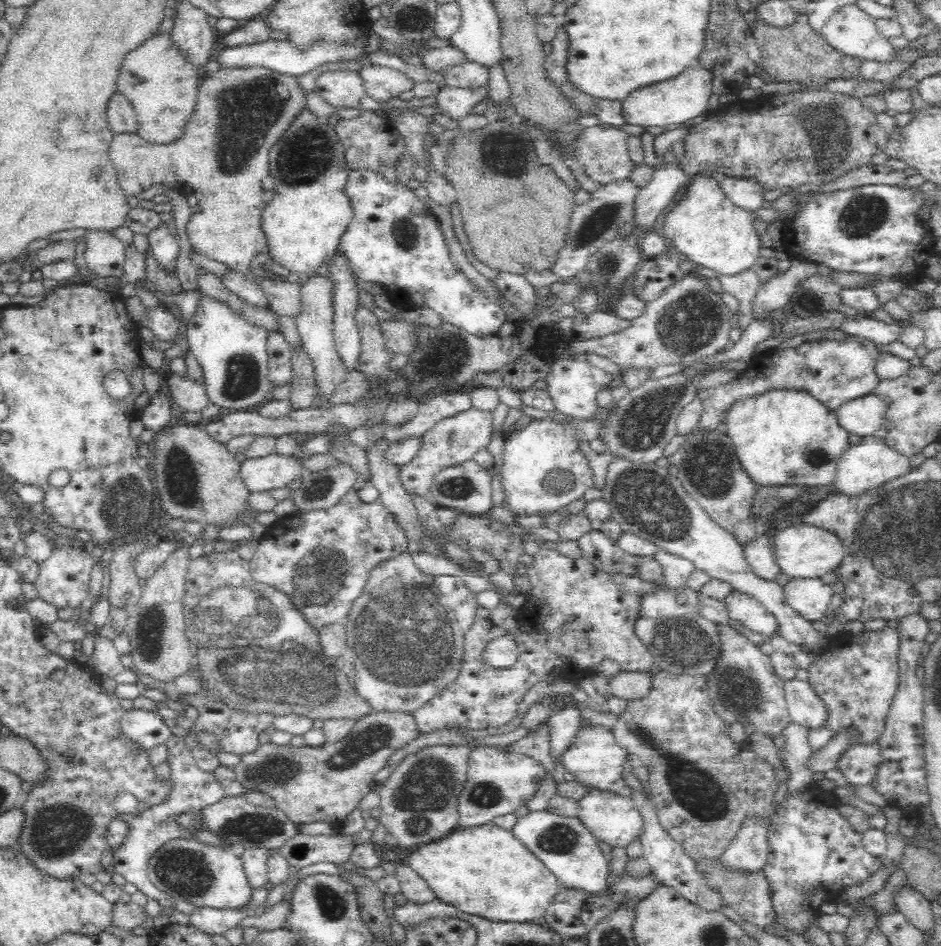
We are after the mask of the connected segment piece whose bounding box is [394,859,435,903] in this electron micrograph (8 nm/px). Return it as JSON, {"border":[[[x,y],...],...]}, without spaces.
{"border":[[[401,859],[395,860],[394,868],[396,868],[396,876],[401,884],[401,892],[407,901],[423,903],[435,898],[428,881],[410,863],[402,862]]]}

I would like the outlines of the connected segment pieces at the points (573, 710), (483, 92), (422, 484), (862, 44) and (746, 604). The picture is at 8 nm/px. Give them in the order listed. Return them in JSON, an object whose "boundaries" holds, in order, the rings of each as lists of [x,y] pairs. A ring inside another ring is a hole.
{"boundaries":[[[[565,706],[562,710],[550,714],[550,760],[556,768],[564,766],[564,754],[574,744],[580,720],[580,710],[576,707]]],[[[445,86],[436,96],[436,106],[441,114],[447,115],[451,119],[460,121],[464,116],[470,115],[472,108],[489,98],[489,88],[455,88]]],[[[470,408],[464,410],[452,418],[446,418],[438,422],[426,434],[422,435],[422,448],[416,458],[412,458],[408,464],[399,466],[400,477],[404,488],[410,493],[420,493],[430,498],[427,488],[432,477],[446,466],[462,464],[473,458],[474,454],[489,443],[493,432],[494,420],[492,414],[485,410]]],[[[856,3],[846,4],[834,12],[824,23],[820,33],[829,45],[846,55],[866,57],[866,60],[882,62],[894,59],[894,47],[877,31],[873,17],[858,8]]],[[[735,590],[724,602],[730,619],[740,621],[750,631],[762,634],[765,640],[780,636],[779,620],[769,614],[766,606],[762,606],[758,600]]]]}

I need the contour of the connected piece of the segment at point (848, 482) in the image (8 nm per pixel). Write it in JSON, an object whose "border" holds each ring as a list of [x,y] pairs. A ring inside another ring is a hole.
{"border":[[[873,435],[862,437],[859,444],[850,446],[837,460],[833,478],[833,492],[850,498],[858,498],[868,492],[875,492],[880,486],[904,476],[912,466],[906,456],[886,446],[882,438]]]}

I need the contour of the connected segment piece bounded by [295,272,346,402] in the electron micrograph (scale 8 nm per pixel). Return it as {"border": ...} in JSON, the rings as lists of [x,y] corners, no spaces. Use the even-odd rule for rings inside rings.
{"border":[[[317,272],[308,275],[306,282],[300,286],[300,312],[295,317],[297,332],[302,346],[310,354],[314,368],[316,368],[316,383],[322,391],[322,401],[329,402],[330,396],[346,377],[342,359],[335,349],[333,335],[334,324],[334,279],[327,274]]]}

